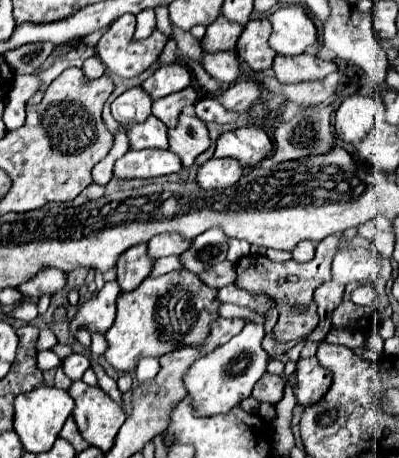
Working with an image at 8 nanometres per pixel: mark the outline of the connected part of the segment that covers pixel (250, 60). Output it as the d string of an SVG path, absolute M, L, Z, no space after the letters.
M267 19L249 21L237 41L239 57L249 65L251 71L265 71L273 65L275 51L269 47L267 39L271 35L271 23Z

